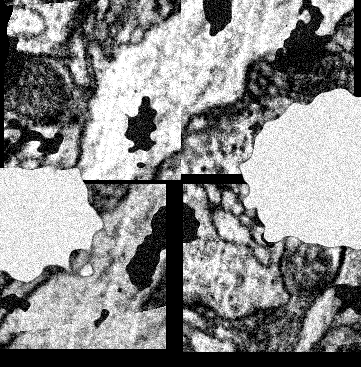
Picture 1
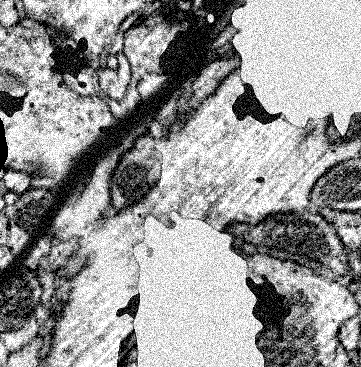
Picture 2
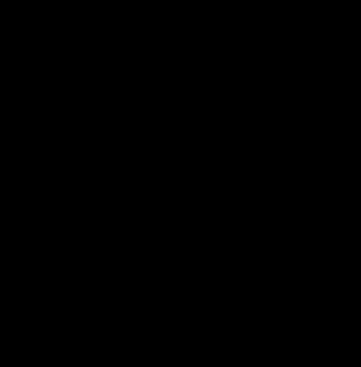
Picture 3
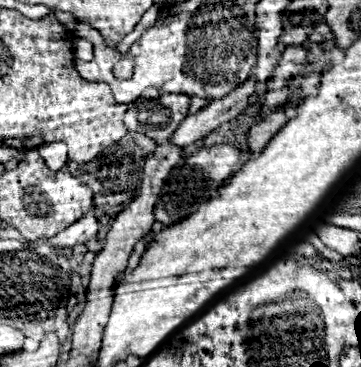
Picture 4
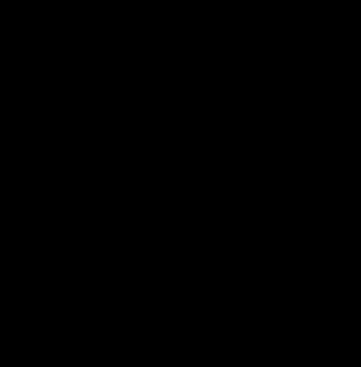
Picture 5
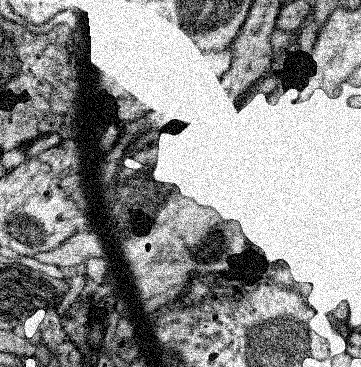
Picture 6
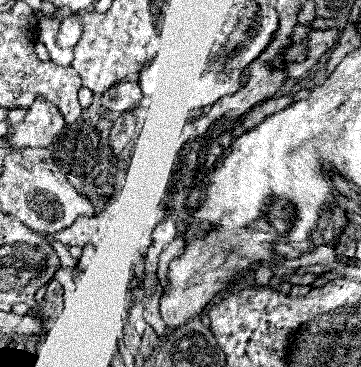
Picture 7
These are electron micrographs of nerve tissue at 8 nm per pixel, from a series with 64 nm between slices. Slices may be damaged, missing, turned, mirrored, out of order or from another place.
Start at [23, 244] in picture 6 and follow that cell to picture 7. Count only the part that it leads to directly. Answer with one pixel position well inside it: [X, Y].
[45, 200]

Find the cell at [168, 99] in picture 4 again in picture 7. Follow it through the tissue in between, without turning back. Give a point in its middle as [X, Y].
[123, 97]

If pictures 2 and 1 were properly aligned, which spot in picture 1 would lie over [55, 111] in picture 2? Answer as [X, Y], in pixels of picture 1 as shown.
[207, 257]

